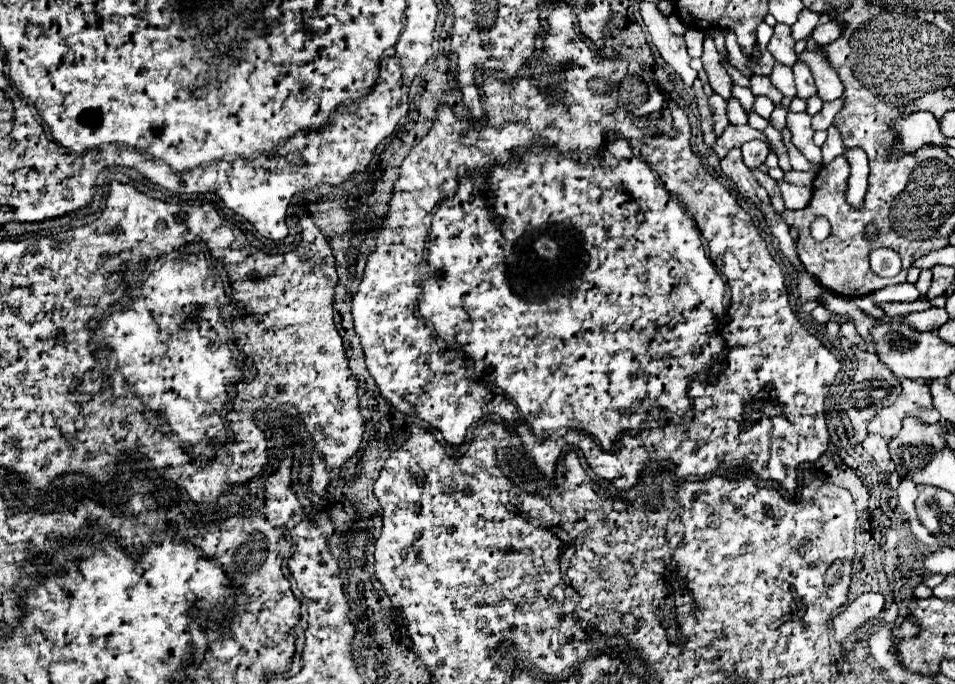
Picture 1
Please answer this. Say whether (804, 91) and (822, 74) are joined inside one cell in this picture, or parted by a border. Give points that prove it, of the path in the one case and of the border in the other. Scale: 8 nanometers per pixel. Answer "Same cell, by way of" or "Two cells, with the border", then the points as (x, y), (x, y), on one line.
Two cells, with the border (798, 61), (805, 63), (810, 68), (811, 74), (813, 75), (813, 80), (815, 81), (818, 90), (818, 95)

